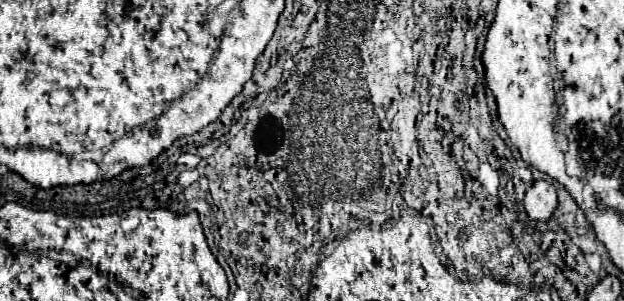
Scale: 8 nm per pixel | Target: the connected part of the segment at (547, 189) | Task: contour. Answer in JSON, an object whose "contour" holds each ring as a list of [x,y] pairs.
{"contour":[[[539,179],[527,189],[525,211],[531,219],[547,221],[551,217],[551,213],[555,211],[555,207],[557,207],[557,193],[549,181]]]}

